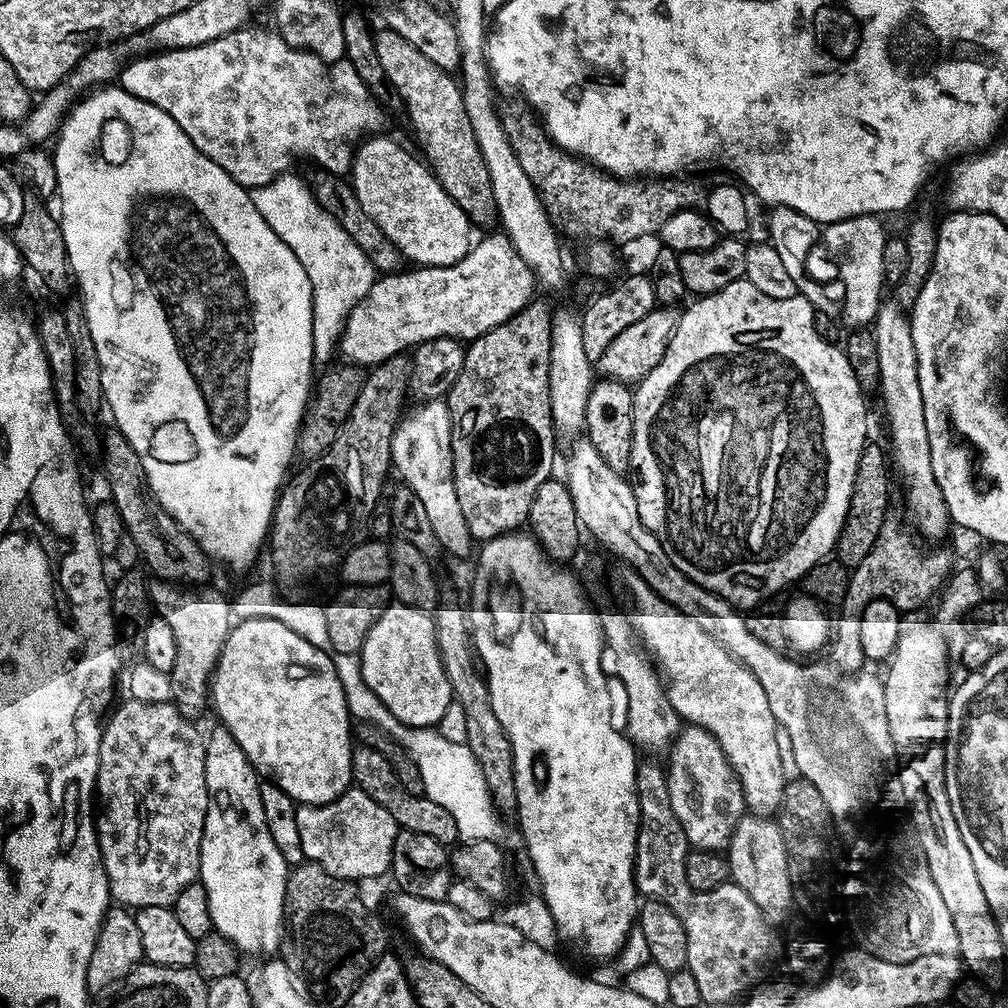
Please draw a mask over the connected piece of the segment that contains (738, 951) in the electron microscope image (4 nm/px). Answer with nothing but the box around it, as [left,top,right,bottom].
[636,759,776,1004]

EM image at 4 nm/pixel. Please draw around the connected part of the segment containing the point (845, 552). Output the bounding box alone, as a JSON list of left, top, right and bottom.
[834,443,890,570]

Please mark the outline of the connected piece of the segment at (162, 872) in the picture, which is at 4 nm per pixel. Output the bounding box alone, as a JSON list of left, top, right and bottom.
[94,698,208,910]

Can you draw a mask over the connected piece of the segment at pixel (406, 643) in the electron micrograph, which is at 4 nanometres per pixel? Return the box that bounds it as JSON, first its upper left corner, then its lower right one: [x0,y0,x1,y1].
[358,603,454,728]

